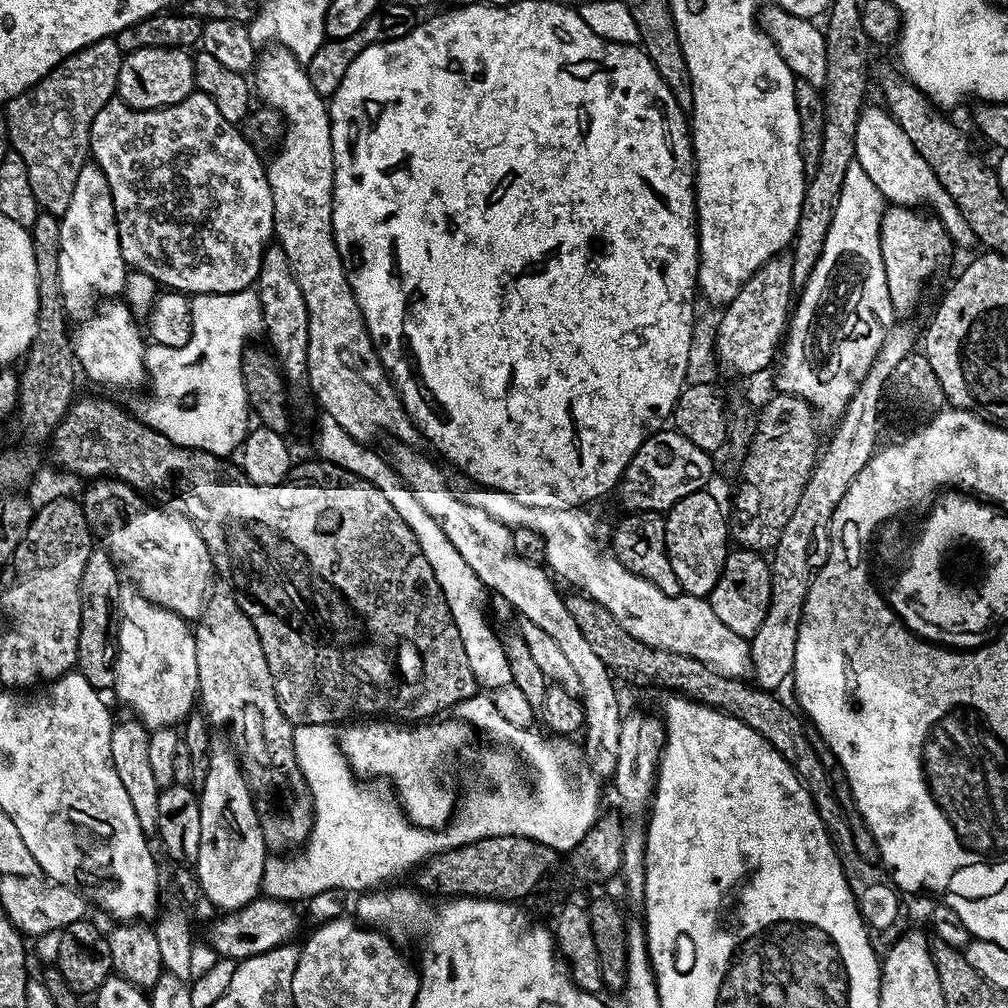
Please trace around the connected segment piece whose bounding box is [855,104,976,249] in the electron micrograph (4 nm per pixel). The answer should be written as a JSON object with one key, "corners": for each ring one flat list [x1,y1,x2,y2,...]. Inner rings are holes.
{"corners":[[867,105,859,114,855,128,855,163,858,163,869,175,874,186,893,207,927,208,936,219,940,220,953,243,960,249,975,245,976,239,969,228,960,207,938,181,937,175,930,168,906,132,883,107]]}

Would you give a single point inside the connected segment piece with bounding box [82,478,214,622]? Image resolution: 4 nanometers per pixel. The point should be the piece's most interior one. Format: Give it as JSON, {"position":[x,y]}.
{"position":[164,553]}

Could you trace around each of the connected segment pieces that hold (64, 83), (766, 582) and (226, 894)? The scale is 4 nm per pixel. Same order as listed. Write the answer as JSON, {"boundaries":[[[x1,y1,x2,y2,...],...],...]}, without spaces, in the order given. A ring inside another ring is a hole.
{"boundaries":[[[115,39,94,42,66,58,53,72,47,72,34,87,8,101,3,109,2,114,8,123,11,151,17,152,22,162,26,162,26,172,30,174,30,190,34,190,37,205,52,216,63,216,66,206,70,206,74,182,78,182,78,174,90,156,90,126,98,110,102,110,102,106,106,106,106,102,117,95,116,83,121,59,122,53]],[[751,550,729,551,722,566,722,574,708,597,708,605,718,614,720,621,734,634,751,638,762,625,771,596,772,569,769,561,759,552]],[[231,751,211,753,209,773,206,774,205,788,199,793,200,813,202,814,202,842,198,845,198,858,194,862,194,871,200,880,203,899,212,904,221,904,221,909,232,910,250,901,262,888,262,837,260,818,254,814,254,797,248,787,244,773,238,767,238,760]]]}

